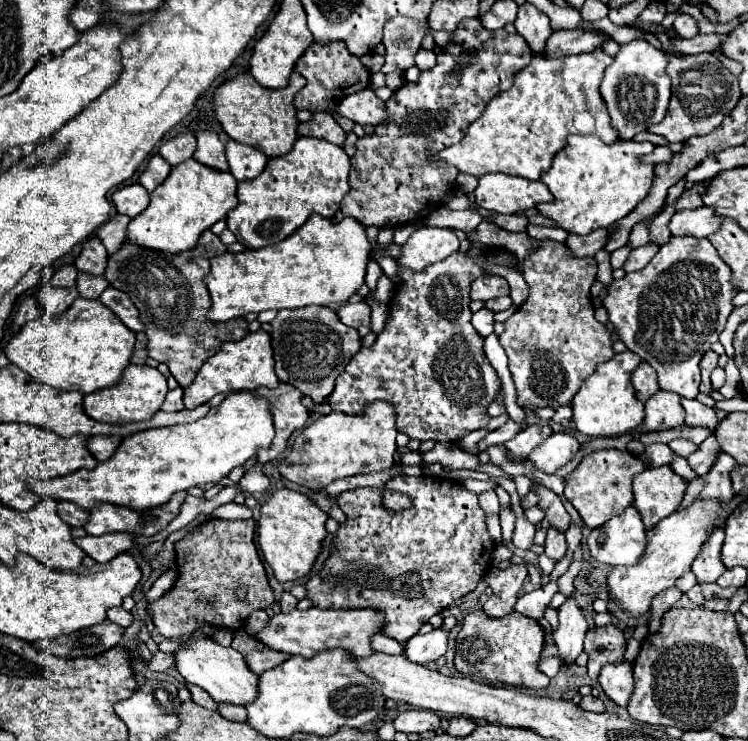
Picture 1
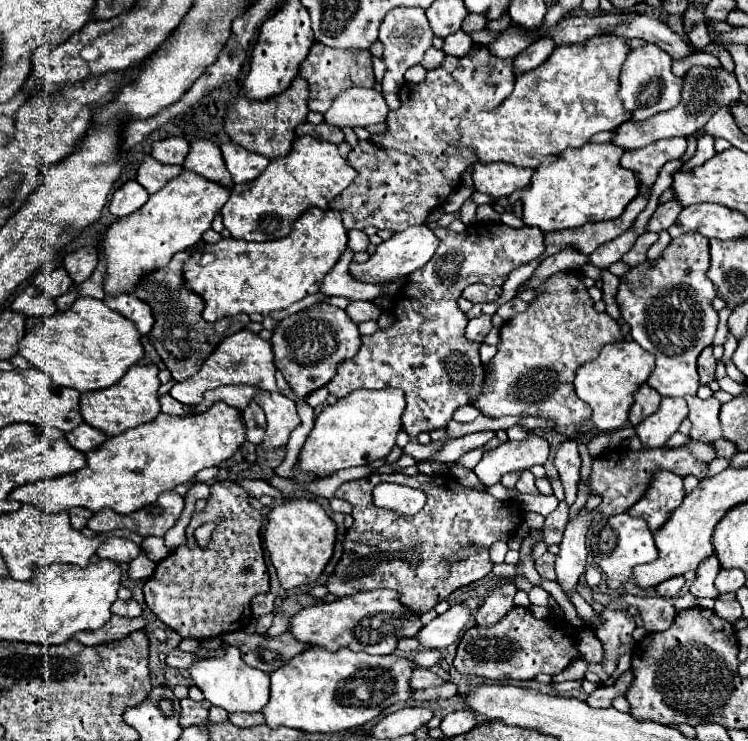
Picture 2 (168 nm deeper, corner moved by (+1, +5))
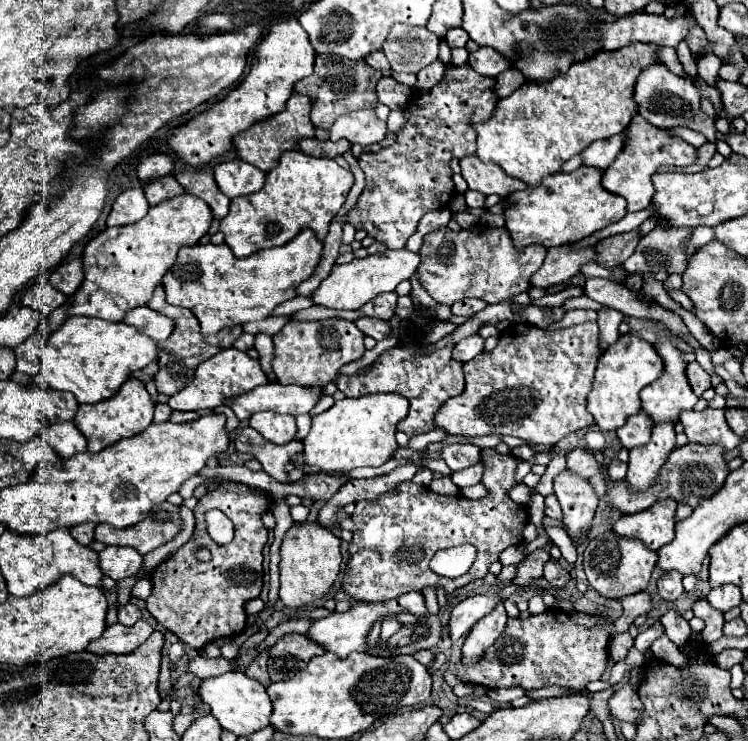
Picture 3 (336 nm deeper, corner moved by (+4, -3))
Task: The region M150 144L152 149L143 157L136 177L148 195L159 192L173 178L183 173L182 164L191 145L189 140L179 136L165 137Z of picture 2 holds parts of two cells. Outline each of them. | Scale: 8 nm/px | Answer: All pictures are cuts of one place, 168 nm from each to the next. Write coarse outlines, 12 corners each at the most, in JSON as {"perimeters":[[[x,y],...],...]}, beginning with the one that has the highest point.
{"perimeters":[[[165,137],[150,143],[152,158],[161,164],[182,165],[189,140]],[[147,153],[136,180],[152,195],[182,173]]]}

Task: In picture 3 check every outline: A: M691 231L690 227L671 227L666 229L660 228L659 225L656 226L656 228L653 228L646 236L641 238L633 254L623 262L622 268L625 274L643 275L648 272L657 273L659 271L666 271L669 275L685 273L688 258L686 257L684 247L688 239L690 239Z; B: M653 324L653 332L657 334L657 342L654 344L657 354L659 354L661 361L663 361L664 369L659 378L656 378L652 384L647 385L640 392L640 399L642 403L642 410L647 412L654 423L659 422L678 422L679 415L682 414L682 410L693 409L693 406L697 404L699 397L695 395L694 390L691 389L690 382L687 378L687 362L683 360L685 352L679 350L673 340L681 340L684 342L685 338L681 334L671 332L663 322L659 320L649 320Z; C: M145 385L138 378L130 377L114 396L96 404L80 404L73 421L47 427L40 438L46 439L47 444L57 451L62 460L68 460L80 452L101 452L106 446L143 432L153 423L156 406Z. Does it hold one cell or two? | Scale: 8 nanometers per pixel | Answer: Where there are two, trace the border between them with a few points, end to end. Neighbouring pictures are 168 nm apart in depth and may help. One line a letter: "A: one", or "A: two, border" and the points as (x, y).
A: one
B: one
C: two, border (72, 421), (86, 440), (87, 450)

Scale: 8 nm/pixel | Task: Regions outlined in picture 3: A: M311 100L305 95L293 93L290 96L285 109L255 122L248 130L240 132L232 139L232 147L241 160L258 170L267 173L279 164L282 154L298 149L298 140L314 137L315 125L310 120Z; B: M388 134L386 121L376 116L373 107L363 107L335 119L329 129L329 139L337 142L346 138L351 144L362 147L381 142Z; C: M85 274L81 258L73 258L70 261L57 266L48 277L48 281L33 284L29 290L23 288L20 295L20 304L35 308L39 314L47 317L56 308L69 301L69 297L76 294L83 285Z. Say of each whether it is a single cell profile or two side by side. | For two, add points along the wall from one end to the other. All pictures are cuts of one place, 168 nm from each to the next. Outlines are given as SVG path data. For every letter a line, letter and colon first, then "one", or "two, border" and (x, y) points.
A: one
B: one
C: two, border (47, 281), (58, 289), (68, 297)

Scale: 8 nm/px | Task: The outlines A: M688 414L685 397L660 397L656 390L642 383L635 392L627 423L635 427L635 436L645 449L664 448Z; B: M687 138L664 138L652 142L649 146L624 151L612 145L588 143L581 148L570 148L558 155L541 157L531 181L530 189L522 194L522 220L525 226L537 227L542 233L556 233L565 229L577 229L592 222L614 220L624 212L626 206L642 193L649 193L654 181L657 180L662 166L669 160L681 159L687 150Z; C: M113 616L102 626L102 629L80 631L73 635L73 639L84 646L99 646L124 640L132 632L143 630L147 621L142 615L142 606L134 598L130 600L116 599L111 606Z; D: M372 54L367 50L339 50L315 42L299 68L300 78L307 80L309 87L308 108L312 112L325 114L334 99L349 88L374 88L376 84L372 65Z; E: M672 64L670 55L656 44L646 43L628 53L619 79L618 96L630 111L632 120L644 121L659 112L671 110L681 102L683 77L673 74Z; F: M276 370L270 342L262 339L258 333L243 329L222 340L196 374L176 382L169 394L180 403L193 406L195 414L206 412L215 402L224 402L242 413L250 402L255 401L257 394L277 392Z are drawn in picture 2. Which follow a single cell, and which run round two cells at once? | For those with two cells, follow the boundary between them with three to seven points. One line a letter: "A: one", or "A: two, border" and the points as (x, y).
A: two, border (662, 397), (657, 409), (635, 427)
B: two, border (625, 151), (619, 158), (619, 163), (626, 169), (634, 172), (637, 177), (639, 193)
C: two, border (113, 614), (116, 613), (129, 617), (140, 615)
D: one
E: one
F: two, border (263, 390), (248, 384), (218, 385), (208, 389), (193, 407)

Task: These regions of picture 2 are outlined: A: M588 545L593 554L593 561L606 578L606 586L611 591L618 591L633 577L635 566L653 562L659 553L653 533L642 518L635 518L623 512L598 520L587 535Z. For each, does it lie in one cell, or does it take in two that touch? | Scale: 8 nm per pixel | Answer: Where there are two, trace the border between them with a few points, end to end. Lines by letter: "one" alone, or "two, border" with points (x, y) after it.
A: one

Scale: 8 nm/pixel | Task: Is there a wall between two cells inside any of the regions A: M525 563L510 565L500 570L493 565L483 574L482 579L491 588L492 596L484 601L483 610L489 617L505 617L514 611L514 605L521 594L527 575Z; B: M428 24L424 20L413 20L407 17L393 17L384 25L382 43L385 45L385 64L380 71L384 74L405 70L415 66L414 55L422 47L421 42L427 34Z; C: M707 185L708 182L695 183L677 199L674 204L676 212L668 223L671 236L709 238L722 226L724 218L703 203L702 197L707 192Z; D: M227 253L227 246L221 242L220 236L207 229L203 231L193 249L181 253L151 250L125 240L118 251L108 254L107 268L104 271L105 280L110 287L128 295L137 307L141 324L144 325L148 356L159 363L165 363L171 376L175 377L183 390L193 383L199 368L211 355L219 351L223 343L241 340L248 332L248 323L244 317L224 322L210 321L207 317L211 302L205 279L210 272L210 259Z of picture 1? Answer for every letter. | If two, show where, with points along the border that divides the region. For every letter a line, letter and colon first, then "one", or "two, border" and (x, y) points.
A: one
B: one
C: two, border (703, 205), (689, 209), (676, 211)
D: one

